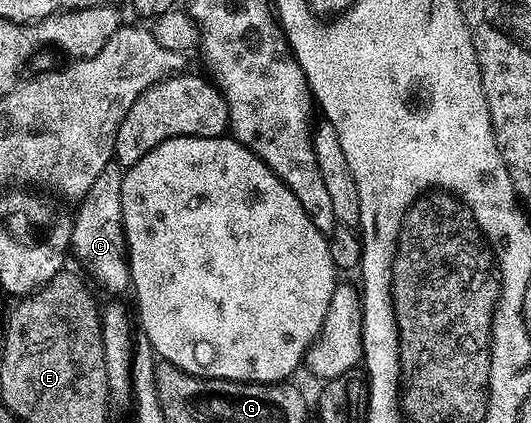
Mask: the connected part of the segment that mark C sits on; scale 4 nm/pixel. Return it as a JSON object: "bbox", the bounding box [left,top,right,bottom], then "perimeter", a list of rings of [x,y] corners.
{"bbox":[70,162,131,296],"perimeter":[[[111,162],[102,170],[90,192],[79,201],[77,214],[74,214],[70,252],[79,264],[88,272],[87,277],[95,282],[110,296],[120,296],[131,287],[131,274],[128,264],[128,244],[125,240],[122,221],[122,165]]]}

